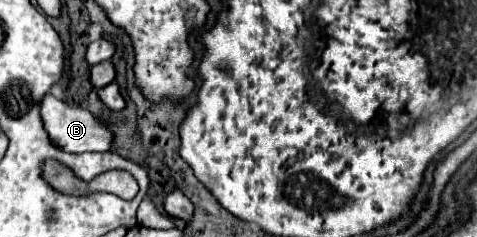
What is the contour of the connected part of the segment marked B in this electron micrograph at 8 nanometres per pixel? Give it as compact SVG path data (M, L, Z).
M45 94L45 98L41 100L41 120L43 126L51 138L51 142L55 146L59 146L65 152L107 152L111 148L111 132L101 124L99 118L95 118L89 110L81 108L81 106L71 106L59 98L55 98L53 94Z

